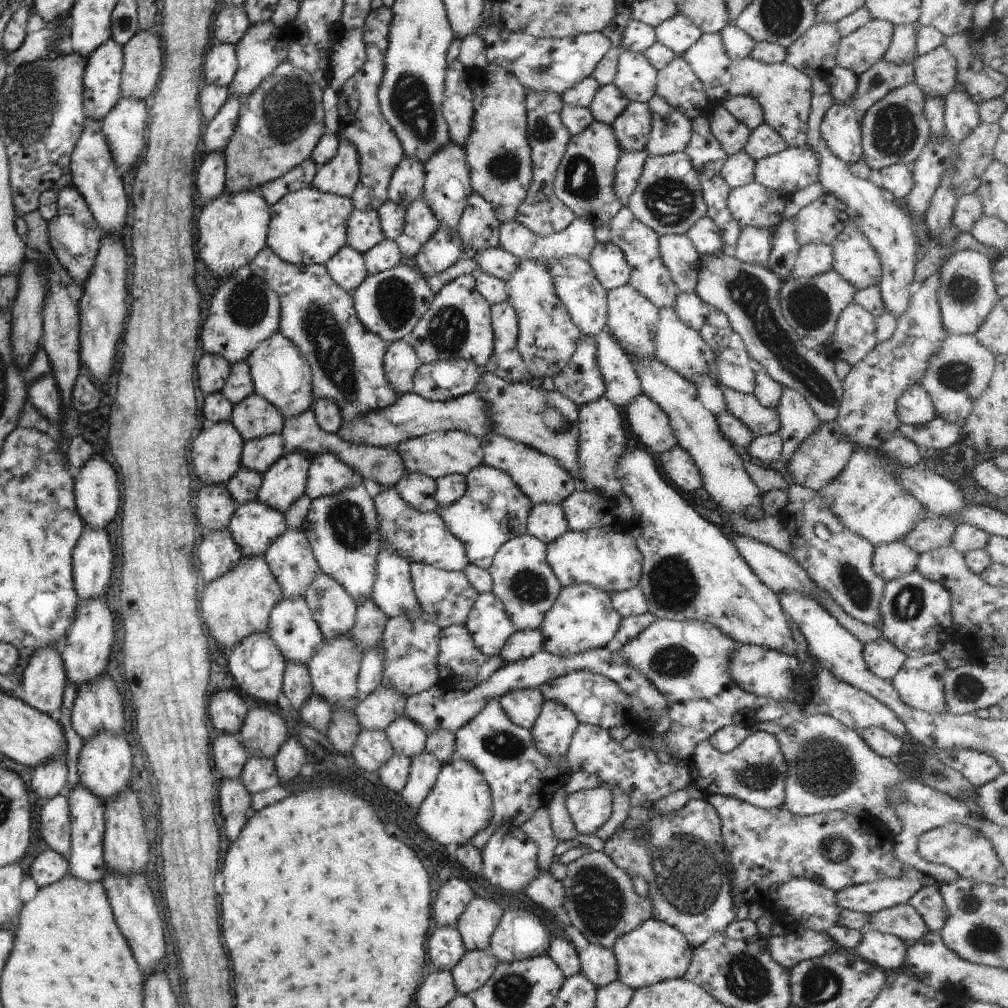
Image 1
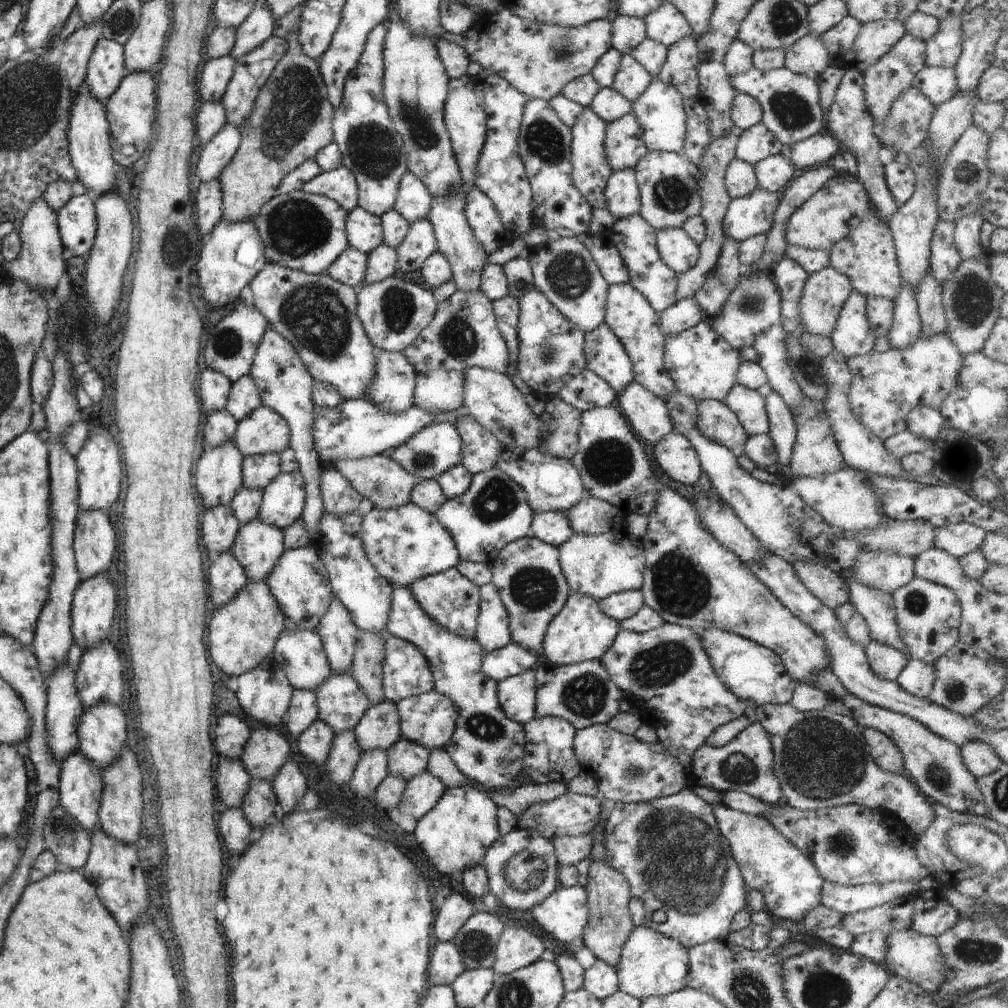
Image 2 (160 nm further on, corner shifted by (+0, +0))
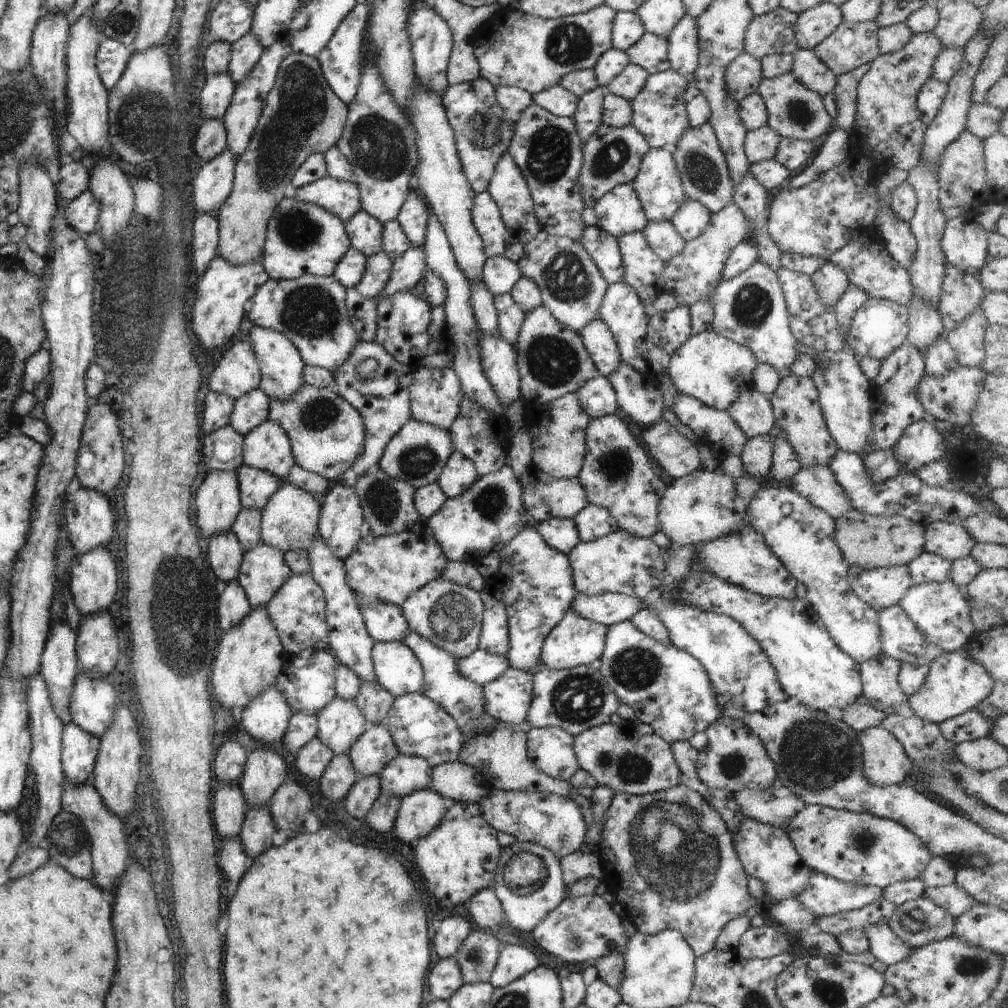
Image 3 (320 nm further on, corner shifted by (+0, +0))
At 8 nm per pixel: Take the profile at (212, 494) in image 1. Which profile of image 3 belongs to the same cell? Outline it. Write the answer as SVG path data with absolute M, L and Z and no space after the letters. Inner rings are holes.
M230 530L207 539L205 550L208 566L220 585L236 578L243 550Z

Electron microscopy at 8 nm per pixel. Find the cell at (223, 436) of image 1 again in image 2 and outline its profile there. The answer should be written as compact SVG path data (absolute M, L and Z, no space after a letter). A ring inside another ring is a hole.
M232 440L203 450L193 470L193 482L200 507L229 504L242 486L242 457Z

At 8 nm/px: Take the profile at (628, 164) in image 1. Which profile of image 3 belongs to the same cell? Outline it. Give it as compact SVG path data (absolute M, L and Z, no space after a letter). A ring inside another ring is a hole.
M630 183L618 185L603 195L595 202L593 212L597 218L595 226L614 239L627 233L641 232L648 221Z

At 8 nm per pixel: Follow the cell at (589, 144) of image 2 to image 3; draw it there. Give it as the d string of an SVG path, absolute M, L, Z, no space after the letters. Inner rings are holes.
M599 86L578 96L572 119L582 144L601 124L603 89Z

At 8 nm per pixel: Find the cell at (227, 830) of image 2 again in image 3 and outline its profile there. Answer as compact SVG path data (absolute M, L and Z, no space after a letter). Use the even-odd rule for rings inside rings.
M237 839L219 841L218 844L217 864L219 864L225 880L237 884L241 880L243 872L249 868L251 860L247 860L247 856L245 856Z

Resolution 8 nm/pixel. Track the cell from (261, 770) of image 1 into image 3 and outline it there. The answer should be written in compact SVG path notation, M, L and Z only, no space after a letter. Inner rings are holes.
M267 807L247 808L239 834L238 842L243 852L251 858L261 854L265 848L271 846L271 836L275 832L274 822Z

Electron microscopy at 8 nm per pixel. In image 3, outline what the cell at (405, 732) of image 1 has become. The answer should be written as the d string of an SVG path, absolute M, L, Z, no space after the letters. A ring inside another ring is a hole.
M398 754L378 772L379 790L401 800L419 789L427 789L430 772L425 760Z

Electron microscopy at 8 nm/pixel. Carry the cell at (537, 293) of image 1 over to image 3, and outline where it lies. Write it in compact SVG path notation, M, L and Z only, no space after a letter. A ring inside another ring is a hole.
M542 304L524 315L524 321L521 323L513 347L516 350L516 365L520 378L519 392L525 403L537 403L538 405L550 403L567 393L575 393L589 379L598 375L580 336L555 320L555 317L551 316L551 313Z

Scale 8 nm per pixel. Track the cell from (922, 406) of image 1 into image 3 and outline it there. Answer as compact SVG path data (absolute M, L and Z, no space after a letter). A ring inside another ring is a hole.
M929 419L912 423L892 447L898 464L897 474L914 475L923 465L941 459L943 448L943 439Z

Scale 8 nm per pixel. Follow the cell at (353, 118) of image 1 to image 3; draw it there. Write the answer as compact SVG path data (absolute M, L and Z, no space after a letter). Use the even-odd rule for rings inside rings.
M363 62L360 71L357 92L347 105L346 121L335 146L352 166L361 210L383 224L396 220L410 190L417 162L416 132L391 100L376 65Z

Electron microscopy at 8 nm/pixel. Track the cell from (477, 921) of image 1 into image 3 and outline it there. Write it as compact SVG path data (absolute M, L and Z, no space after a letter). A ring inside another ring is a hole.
M471 927L467 938L452 956L464 984L488 982L501 946L492 934Z

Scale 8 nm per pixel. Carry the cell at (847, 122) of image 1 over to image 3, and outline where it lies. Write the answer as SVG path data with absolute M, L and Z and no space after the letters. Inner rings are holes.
M780 137L775 156L772 159L789 172L794 173L808 164L815 152L816 144L812 141Z

